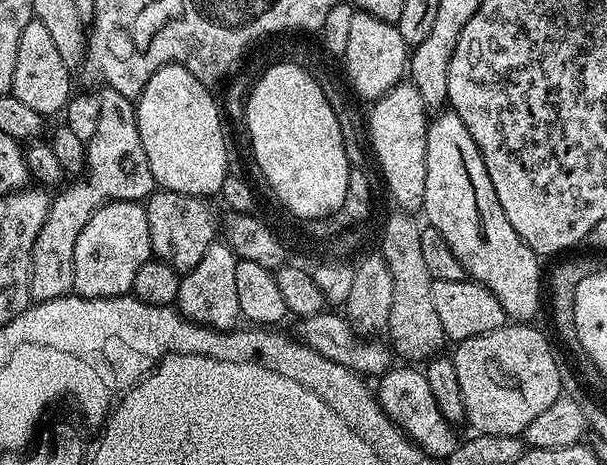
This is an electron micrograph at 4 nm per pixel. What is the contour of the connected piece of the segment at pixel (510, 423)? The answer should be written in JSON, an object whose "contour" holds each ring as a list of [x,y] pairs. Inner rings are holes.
{"contour":[[[506,324],[458,342],[452,349],[455,373],[459,375],[459,392],[463,392],[465,417],[468,425],[474,426],[474,431],[482,434],[524,435],[527,424],[531,424],[539,412],[551,408],[551,404],[562,397],[561,366],[553,355],[553,346],[548,336],[536,330],[533,324]]]}

